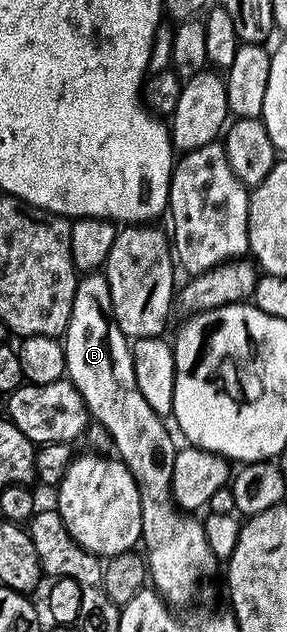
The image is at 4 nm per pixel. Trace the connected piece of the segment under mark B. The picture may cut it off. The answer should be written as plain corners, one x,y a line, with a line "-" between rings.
88,272
78,278
75,297
72,299
71,317
63,336
65,348
65,370
69,381
76,385
83,397
85,407
92,420
103,425
111,435
117,449
116,458
127,465
135,485
139,489
139,509
141,510
141,543
143,554
149,565
149,578
152,590
156,591
170,608
185,609
188,603
197,599
201,586
219,571
219,561
207,545
207,533
204,522
188,511
182,511
171,493
171,469
175,469
175,457
178,444
167,429
166,420
155,413
151,405
143,398
135,378
132,344
128,336
119,329
112,319
111,289
109,278
104,272

